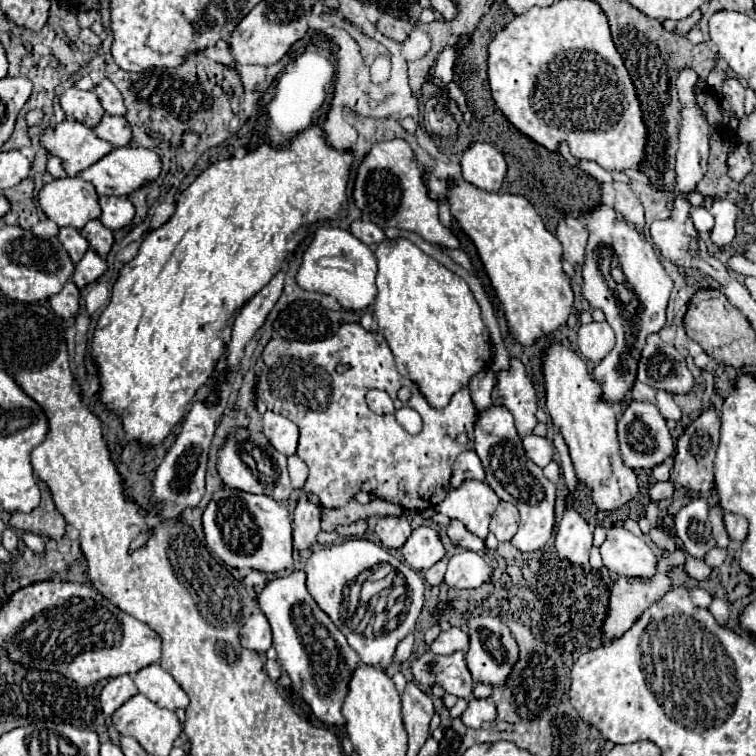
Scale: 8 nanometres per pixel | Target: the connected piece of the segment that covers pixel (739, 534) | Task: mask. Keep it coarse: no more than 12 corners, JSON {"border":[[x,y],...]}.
{"border":[[725,513],[725,529],[731,539],[745,541],[747,521]]}

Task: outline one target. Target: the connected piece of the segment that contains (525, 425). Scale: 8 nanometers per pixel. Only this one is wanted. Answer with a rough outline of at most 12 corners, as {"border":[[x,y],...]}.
{"border":[[525,367],[497,373],[499,403],[513,417],[519,435],[537,425],[537,397]]}

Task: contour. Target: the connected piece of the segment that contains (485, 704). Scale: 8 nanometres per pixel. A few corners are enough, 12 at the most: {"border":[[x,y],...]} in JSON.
{"border":[[471,699],[461,721],[479,729],[495,721],[497,709],[491,699]]}

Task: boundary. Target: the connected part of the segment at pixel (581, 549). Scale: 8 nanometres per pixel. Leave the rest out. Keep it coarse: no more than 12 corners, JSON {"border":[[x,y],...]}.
{"border":[[567,507],[557,525],[559,557],[592,571],[593,533]]}

